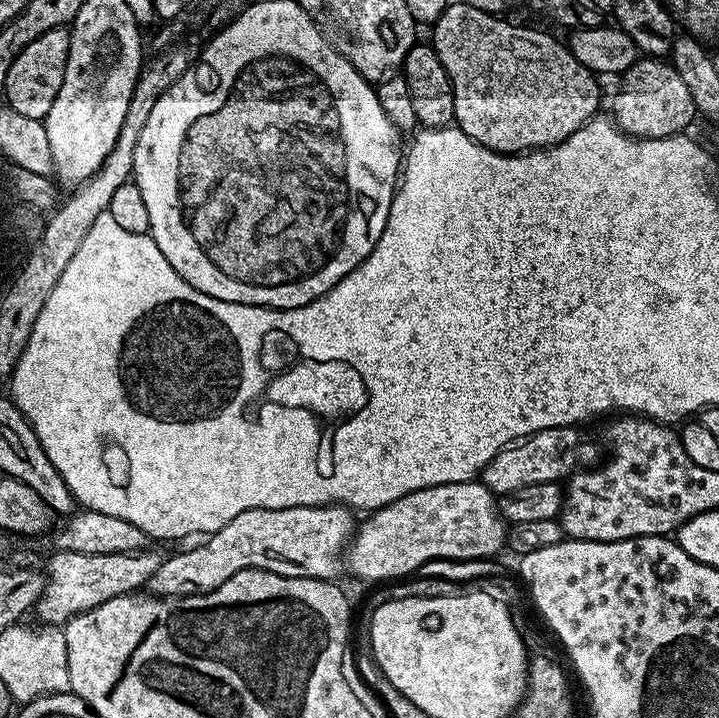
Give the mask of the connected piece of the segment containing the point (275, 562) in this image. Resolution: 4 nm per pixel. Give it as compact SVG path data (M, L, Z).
M311 504L254 506L245 512L238 512L233 520L226 522L226 526L215 529L209 540L185 552L176 552L169 560L168 557L161 559L158 570L154 570L147 582L147 591L156 598L195 596L222 586L222 582L247 568L290 578L332 580L336 567L339 564L341 567L341 556L354 528L348 512L349 509L344 506Z

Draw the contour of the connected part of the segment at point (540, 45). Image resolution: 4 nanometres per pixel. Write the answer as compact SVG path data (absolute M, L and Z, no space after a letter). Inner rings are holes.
M452 2L431 25L430 43L442 66L446 66L454 90L455 127L461 128L474 142L495 152L519 154L537 148L551 148L599 113L596 112L600 108L597 73L582 66L582 62L574 58L571 47L567 43L559 44L550 33L500 19L504 18L483 12L467 2Z

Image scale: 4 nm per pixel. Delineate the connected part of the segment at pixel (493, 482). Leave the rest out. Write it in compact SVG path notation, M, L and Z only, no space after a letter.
M557 426L541 432L525 435L519 442L509 443L508 447L492 457L489 464L484 465L482 483L493 494L517 492L525 486L534 486L538 482L555 484L577 471L580 460L580 436L572 426Z

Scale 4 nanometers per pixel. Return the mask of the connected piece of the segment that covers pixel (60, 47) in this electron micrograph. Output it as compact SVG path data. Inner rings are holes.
M67 27L48 30L14 58L2 91L5 97L8 96L7 107L18 110L18 114L26 114L26 118L43 120L48 115L50 106L54 106L54 98L58 98L58 90L62 90L62 78L66 74L66 58L70 50L68 33Z

